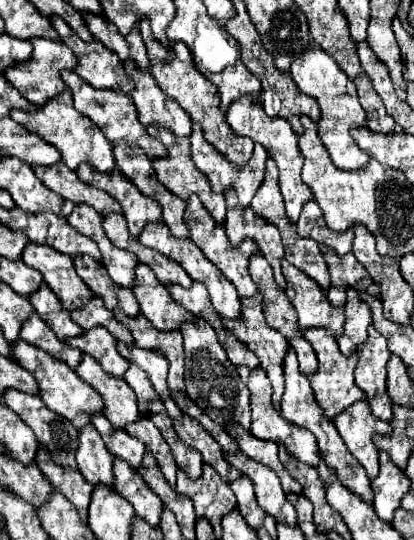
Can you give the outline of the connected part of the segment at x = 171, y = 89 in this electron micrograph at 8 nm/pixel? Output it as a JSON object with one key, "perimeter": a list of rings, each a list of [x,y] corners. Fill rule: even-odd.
{"perimeter":[[[143,19],[139,23],[139,31],[143,35],[145,47],[147,47],[147,57],[151,61],[151,75],[155,77],[157,85],[161,87],[161,91],[175,99],[187,113],[189,117],[199,123],[203,127],[205,139],[221,153],[227,157],[227,161],[231,161],[235,167],[243,167],[251,153],[253,153],[253,141],[249,137],[239,137],[237,133],[233,133],[233,129],[227,125],[225,115],[219,111],[219,93],[215,89],[215,85],[211,81],[207,81],[193,65],[193,57],[191,51],[183,45],[183,43],[173,43],[173,51],[165,49],[159,41],[155,41],[155,37],[151,37],[151,27],[149,21]]]}

